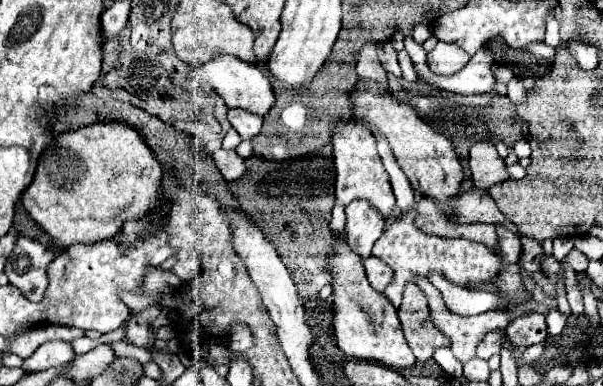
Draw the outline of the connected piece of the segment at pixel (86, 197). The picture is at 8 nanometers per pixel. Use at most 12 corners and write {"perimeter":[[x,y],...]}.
{"perimeter":[[95,123],[41,153],[21,203],[65,251],[163,205],[135,129]]}

